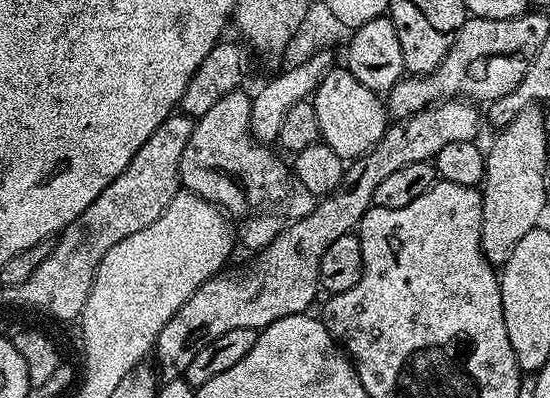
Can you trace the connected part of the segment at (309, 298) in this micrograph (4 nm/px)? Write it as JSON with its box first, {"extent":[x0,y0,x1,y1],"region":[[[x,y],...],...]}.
{"extent":[153,99,481,382],"region":[[[444,99],[433,106],[427,106],[411,118],[390,125],[374,149],[365,156],[354,159],[344,169],[341,184],[334,192],[320,197],[313,210],[304,218],[294,219],[290,223],[292,226],[284,225],[272,243],[252,257],[255,259],[248,266],[243,266],[240,270],[228,269],[226,272],[220,272],[199,285],[197,292],[193,292],[193,296],[189,296],[189,300],[185,300],[185,304],[181,304],[181,308],[173,312],[169,324],[165,324],[165,328],[161,328],[157,336],[153,359],[155,358],[154,365],[157,367],[158,377],[163,382],[184,377],[189,364],[193,361],[193,356],[197,356],[197,352],[201,352],[205,344],[213,344],[217,336],[222,336],[225,332],[233,332],[233,328],[253,328],[258,332],[285,316],[308,313],[312,309],[310,306],[315,302],[315,293],[320,293],[321,290],[319,269],[321,256],[325,256],[325,248],[329,248],[329,244],[333,244],[337,236],[345,236],[358,227],[365,212],[372,207],[373,192],[377,192],[377,188],[390,174],[407,167],[408,164],[432,161],[437,152],[448,144],[462,140],[474,141],[479,136],[477,135],[479,122],[481,126],[481,114],[476,110],[478,109],[468,101]]]}

